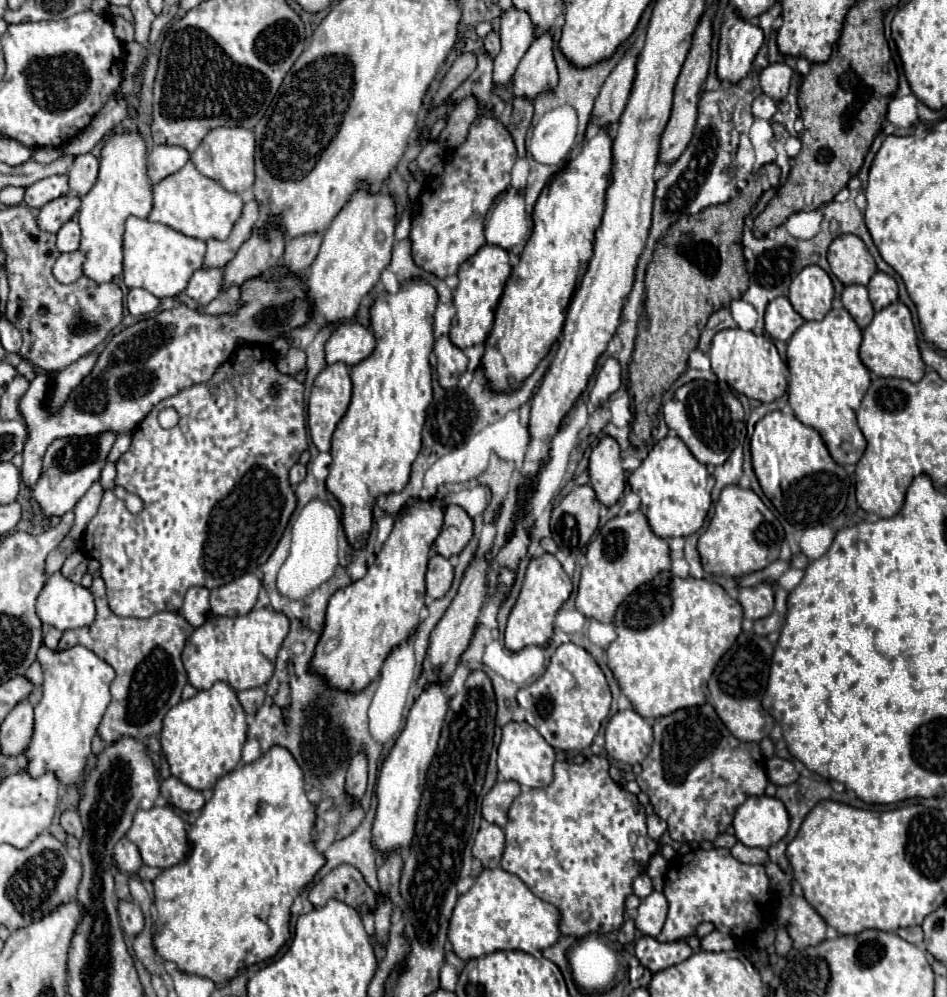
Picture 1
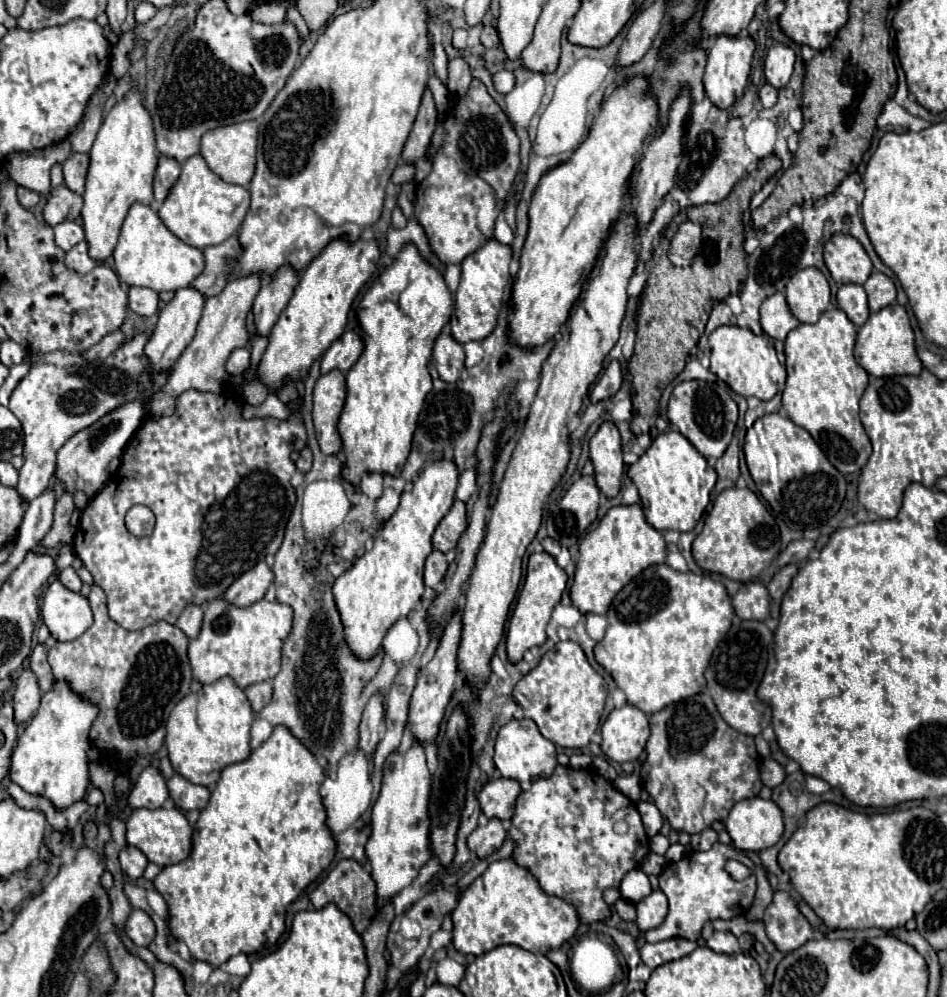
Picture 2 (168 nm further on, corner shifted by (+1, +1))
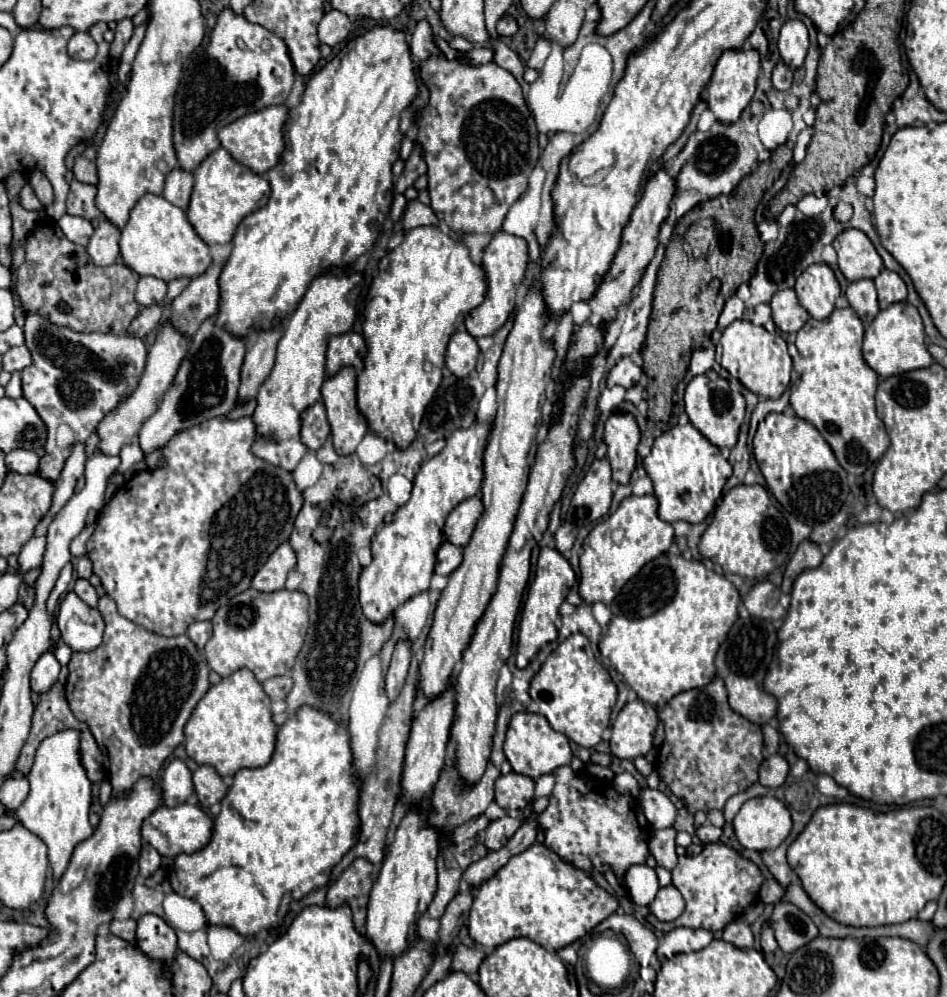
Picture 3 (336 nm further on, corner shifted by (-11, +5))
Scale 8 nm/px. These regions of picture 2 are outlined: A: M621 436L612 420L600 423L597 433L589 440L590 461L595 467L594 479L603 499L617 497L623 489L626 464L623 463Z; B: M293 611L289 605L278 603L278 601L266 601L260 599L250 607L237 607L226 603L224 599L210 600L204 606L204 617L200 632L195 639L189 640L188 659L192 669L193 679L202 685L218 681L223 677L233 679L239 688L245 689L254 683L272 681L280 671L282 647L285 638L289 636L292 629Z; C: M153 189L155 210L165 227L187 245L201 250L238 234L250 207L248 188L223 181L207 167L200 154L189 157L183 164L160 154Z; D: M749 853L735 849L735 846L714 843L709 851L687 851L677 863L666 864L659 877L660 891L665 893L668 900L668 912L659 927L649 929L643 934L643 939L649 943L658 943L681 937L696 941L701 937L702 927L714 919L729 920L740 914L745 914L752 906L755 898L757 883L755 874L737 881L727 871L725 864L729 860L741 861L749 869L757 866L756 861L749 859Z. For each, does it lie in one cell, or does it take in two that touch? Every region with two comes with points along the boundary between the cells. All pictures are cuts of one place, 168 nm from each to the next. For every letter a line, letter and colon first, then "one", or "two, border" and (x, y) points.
A: one
B: one
C: two, border (182, 164), (181, 170), (170, 186), (166, 196), (155, 205)
D: one

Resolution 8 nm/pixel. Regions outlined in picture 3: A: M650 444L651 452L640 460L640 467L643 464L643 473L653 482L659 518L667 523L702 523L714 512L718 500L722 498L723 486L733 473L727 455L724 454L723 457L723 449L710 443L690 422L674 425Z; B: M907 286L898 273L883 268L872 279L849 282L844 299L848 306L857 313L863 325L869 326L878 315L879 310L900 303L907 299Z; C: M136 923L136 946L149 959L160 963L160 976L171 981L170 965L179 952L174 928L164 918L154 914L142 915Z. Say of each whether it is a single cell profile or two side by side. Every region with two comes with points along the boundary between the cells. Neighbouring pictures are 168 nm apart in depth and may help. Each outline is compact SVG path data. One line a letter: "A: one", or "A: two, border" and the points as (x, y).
A: one
B: two, border (874, 280), (873, 285), (880, 309)
C: one

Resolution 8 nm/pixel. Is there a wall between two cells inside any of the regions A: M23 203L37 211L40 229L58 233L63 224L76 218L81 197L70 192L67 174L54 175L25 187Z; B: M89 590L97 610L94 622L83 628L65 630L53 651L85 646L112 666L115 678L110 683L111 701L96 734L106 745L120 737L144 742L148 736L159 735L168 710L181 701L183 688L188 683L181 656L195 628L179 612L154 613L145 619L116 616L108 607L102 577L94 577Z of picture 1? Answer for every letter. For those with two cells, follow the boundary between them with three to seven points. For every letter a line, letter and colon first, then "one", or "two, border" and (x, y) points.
A: two, border (70, 192), (50, 199), (36, 210)
B: one

